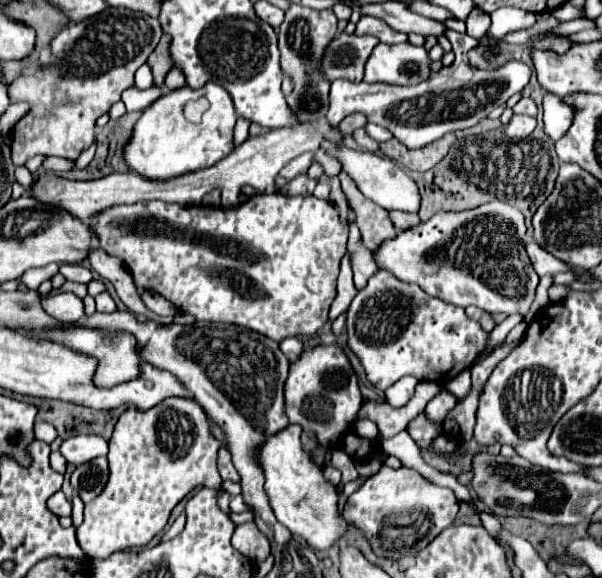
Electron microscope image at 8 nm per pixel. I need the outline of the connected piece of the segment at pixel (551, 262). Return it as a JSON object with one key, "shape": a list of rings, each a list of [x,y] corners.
{"shape":[[[527,242],[525,248],[527,248],[527,254],[533,262],[533,268],[539,276],[555,276],[557,272],[571,270],[569,264],[565,264],[563,260],[557,260],[555,256],[549,256],[549,252],[545,252],[537,242]]]}

